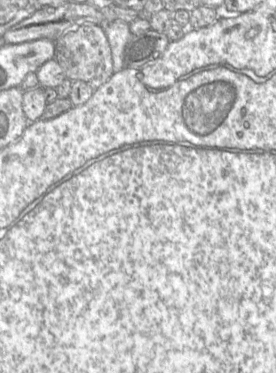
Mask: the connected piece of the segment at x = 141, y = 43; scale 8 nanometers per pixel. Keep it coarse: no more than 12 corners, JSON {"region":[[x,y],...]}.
{"region":[[148,29],[131,35],[123,65],[138,68],[159,57],[170,40]]}

